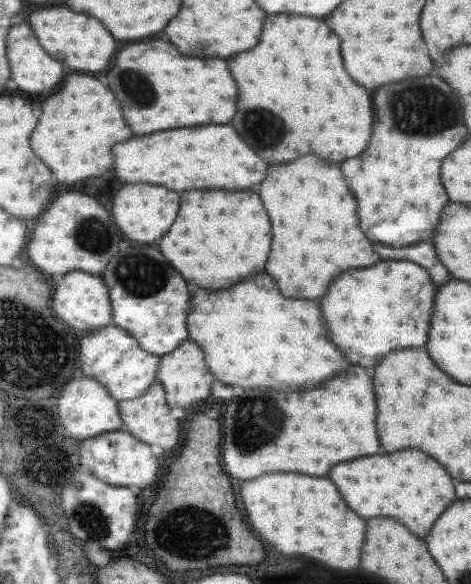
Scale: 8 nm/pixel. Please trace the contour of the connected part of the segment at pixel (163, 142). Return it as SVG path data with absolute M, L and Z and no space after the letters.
M197 126L197 128L181 128L181 130L165 130L165 132L157 132L157 134L147 134L147 136L133 136L129 138L129 142L121 142L117 146L113 146L113 156L117 158L117 162L113 162L113 172L121 182L129 182L129 184L147 183L157 184L157 186L165 186L169 190L191 190L191 188L215 188L221 190L245 190L251 188L255 184L259 184L265 176L267 176L267 162L261 160L239 136L231 126Z

